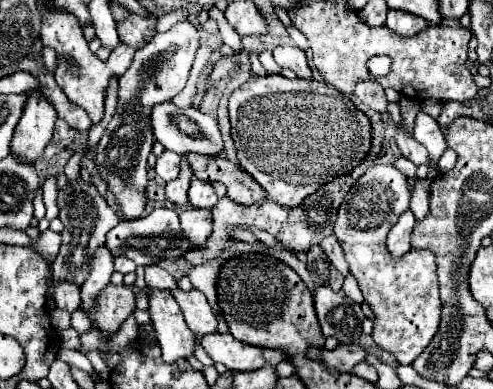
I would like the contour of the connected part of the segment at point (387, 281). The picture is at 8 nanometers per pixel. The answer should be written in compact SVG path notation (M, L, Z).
M373 165L345 195L333 227L345 251L349 271L375 315L371 337L381 349L395 355L401 365L411 365L423 353L441 323L435 255L411 249L405 257L393 259L387 249L387 233L397 223L397 217L409 209L409 197L407 177L401 171L393 165Z

